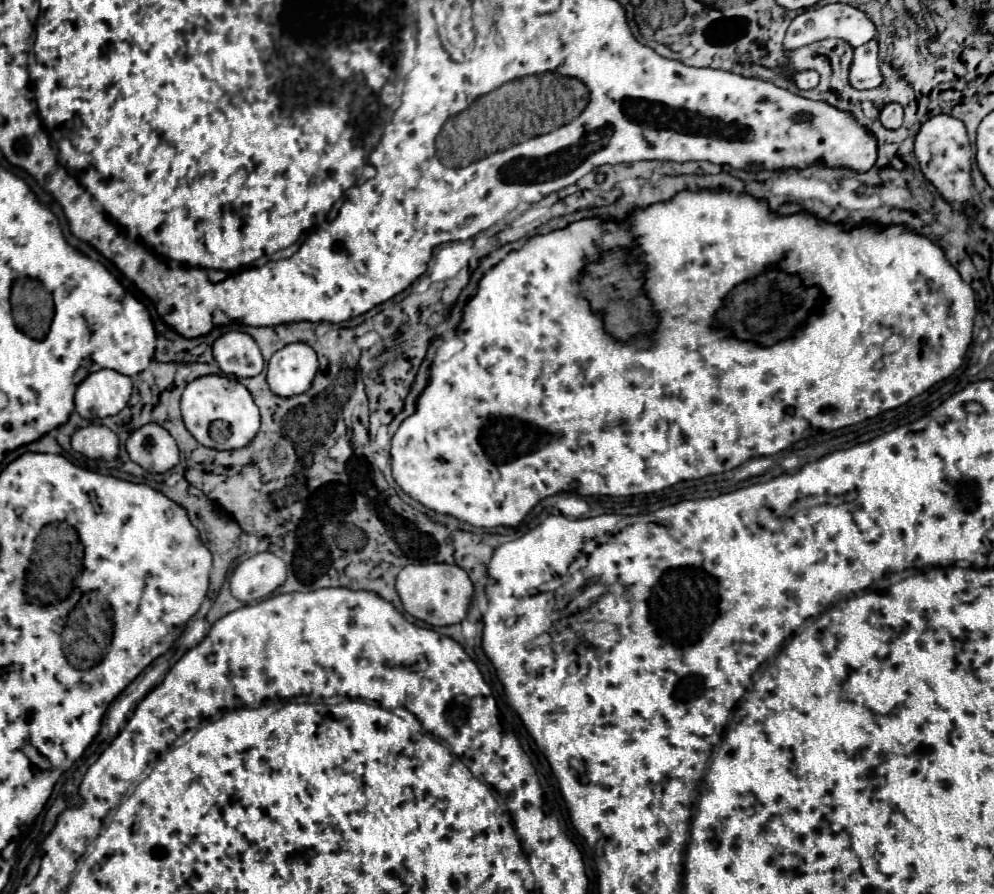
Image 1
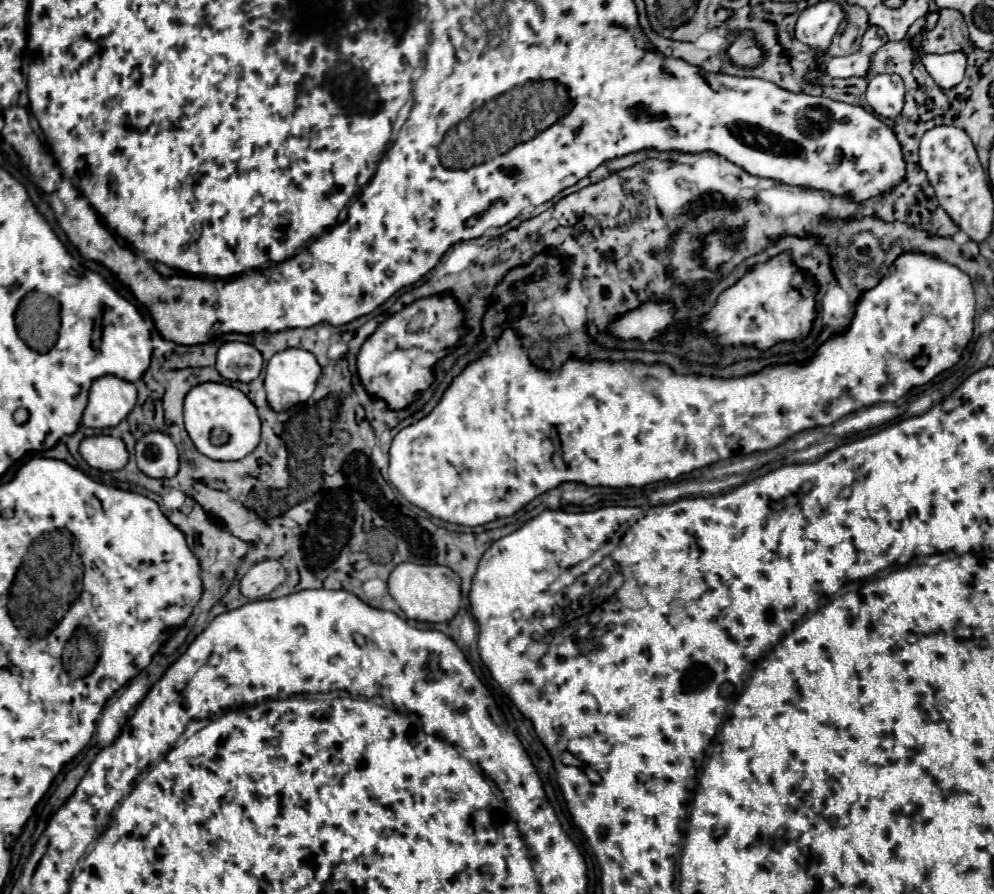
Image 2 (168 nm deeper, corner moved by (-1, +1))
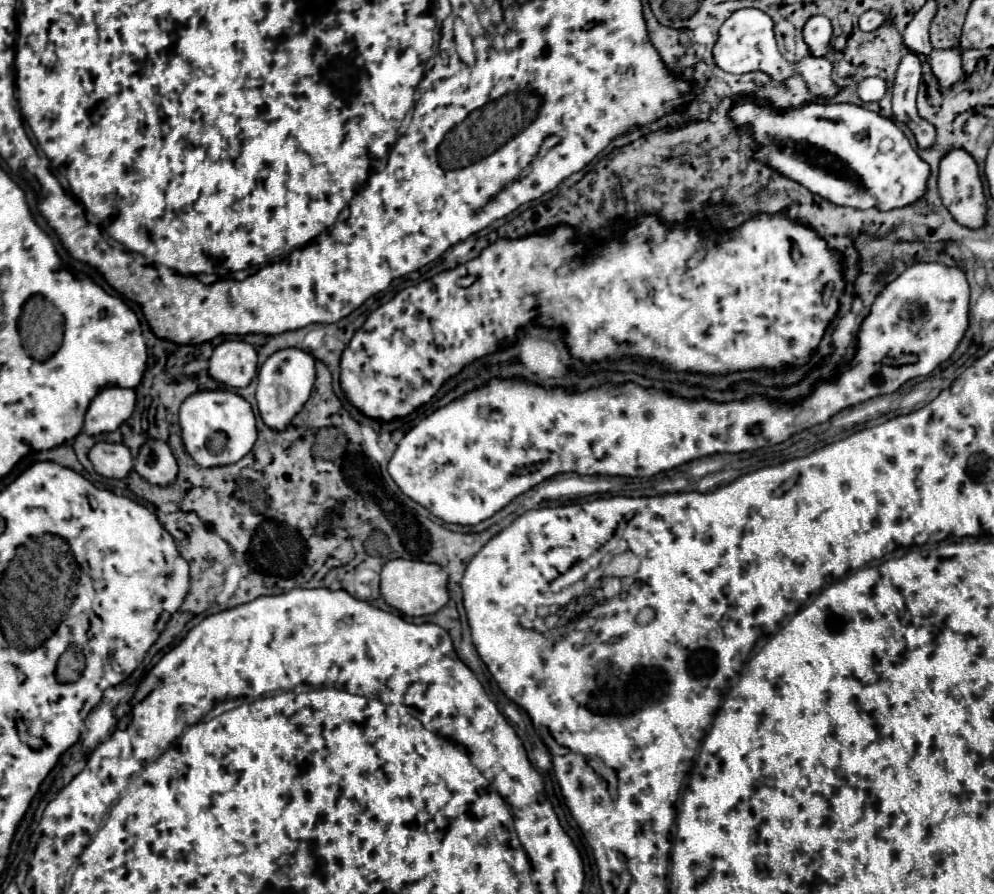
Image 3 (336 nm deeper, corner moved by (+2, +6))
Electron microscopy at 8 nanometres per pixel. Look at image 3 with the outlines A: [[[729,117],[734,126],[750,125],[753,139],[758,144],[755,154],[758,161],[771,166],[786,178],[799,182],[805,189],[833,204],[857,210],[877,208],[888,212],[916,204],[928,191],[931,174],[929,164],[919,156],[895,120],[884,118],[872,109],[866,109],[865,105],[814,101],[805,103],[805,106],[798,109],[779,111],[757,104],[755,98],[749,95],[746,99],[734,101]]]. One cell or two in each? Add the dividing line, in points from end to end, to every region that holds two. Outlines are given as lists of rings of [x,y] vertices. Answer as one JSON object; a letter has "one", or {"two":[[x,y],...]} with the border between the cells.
{"A":"one"}

